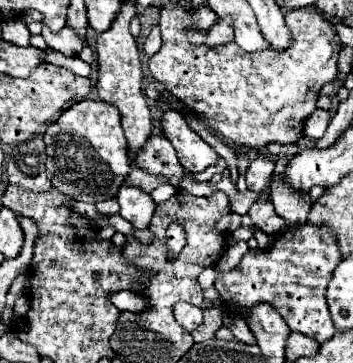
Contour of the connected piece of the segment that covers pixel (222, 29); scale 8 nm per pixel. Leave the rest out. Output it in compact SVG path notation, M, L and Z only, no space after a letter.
M219 18L215 26L209 30L209 34L189 34L189 40L193 44L207 44L207 46L219 46L233 40L233 24L229 18Z

